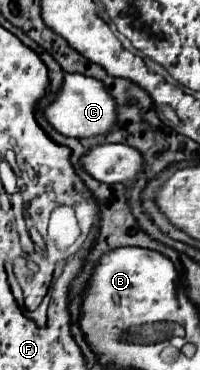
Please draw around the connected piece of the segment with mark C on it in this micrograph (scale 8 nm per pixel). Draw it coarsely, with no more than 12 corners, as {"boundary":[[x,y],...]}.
{"boundary":[[65,74],[43,116],[63,136],[91,138],[115,124],[103,82]]}

